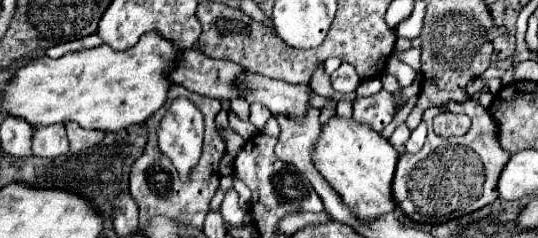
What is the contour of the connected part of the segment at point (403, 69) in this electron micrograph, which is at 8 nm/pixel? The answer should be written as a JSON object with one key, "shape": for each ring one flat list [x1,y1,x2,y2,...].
{"shape":[[391,56,391,58,387,60,385,72,387,72,387,74,397,76,397,80,399,80,399,84,401,84,401,86,409,86,409,84,415,80,415,70,413,70,409,64,405,64,405,62,397,60,395,56]]}

